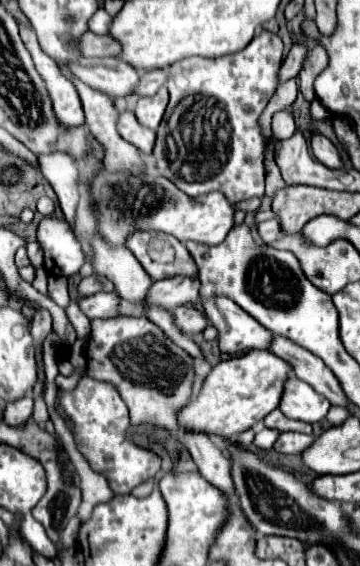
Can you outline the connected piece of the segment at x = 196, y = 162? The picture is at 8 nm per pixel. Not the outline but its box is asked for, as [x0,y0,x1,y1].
[154,31,282,203]

